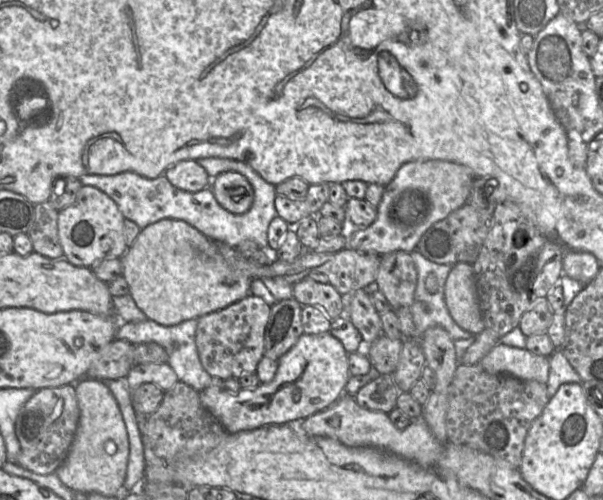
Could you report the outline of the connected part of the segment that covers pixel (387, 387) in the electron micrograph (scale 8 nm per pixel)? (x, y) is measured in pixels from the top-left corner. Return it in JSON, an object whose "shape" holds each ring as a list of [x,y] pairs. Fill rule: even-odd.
{"shape":[[[380,374],[360,388],[354,399],[362,408],[388,414],[396,408],[399,393],[392,374]]]}

